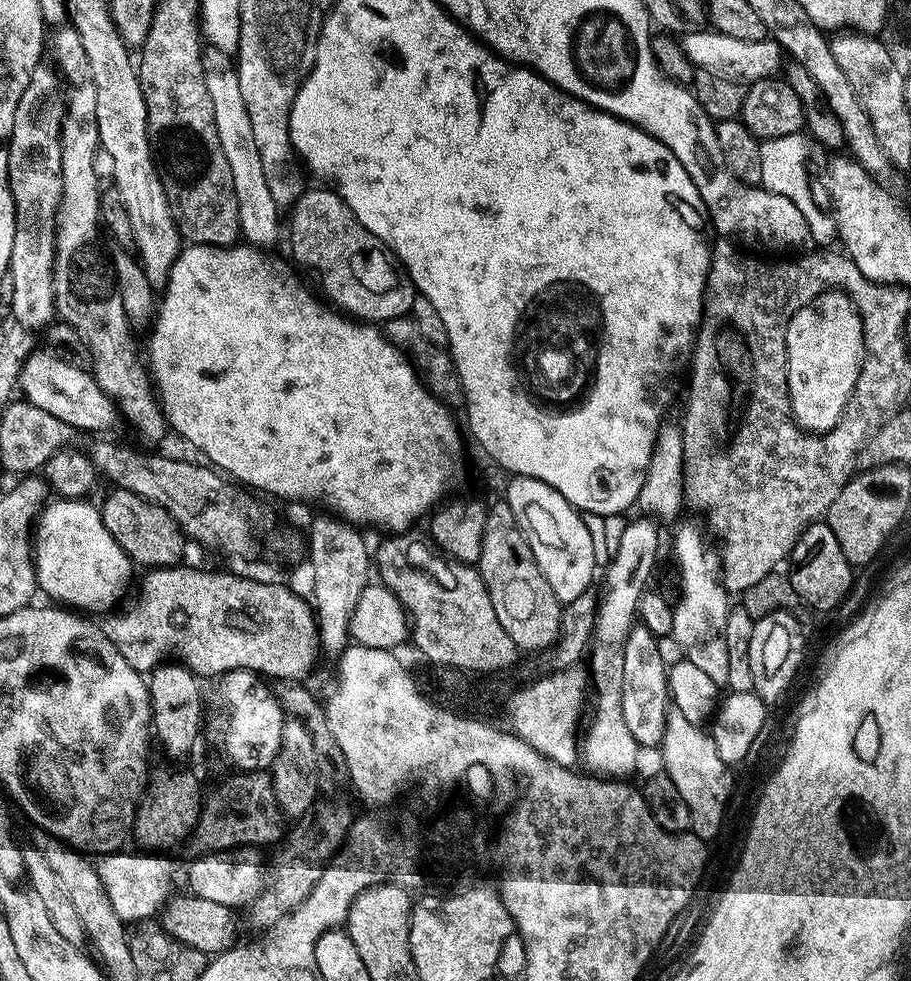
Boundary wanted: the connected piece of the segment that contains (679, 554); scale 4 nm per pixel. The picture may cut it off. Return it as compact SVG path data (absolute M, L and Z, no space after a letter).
M680 528L676 532L676 564L680 567L680 601L674 604L671 638L683 652L683 659L706 670L717 686L727 685L730 658L726 654L724 627L730 607L730 596L720 579L720 561L708 553L704 540L696 528Z

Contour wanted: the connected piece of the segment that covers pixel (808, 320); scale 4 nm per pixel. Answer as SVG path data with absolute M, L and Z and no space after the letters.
M825 291L817 296L809 307L798 309L790 318L785 340L788 355L788 402L791 415L796 424L809 433L829 432L839 422L843 408L847 406L854 390L855 380L858 378L861 355L864 351L860 315L852 307L846 295L839 291Z

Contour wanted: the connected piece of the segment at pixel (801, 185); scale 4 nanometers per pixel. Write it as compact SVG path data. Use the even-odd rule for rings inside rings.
M800 134L779 136L773 140L763 141L760 144L759 183L774 194L782 194L786 198L790 198L790 202L794 202L794 206L798 206L798 210L802 212L802 218L806 218L811 243L816 246L828 246L832 244L831 240L837 239L836 224L825 209L823 212L816 205L816 200L812 197L812 188L808 185L808 168L804 165L808 160L807 143L809 144L809 141Z

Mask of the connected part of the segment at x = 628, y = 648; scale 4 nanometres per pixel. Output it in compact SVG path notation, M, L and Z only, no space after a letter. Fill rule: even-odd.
M640 622L629 627L627 636L624 642L624 681L618 684L622 718L641 749L656 750L664 743L664 727L670 715L668 668L659 657L657 637L646 625Z

